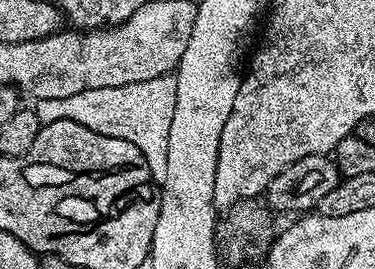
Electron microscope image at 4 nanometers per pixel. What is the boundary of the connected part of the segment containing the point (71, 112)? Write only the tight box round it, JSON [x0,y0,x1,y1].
[34,74,176,182]

